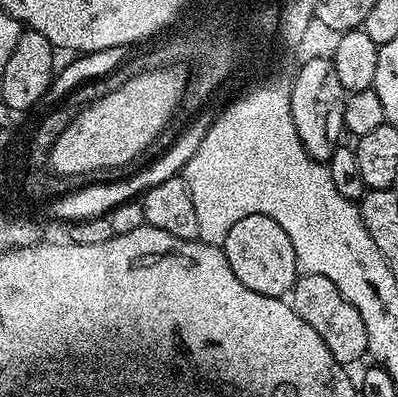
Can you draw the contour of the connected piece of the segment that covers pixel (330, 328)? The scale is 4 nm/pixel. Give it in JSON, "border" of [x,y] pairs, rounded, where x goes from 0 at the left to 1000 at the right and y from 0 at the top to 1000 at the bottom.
{"border":[[[766,688],[746,695],[744,710],[734,715],[729,766],[736,783],[759,793],[759,804],[769,804],[769,814],[779,814],[779,824],[789,824],[789,834],[809,844],[809,864],[829,874],[829,894],[849,904],[857,924],[884,924],[874,919],[920,899],[925,889],[920,814],[910,814],[910,793],[899,793],[889,763],[879,763],[869,743],[859,743],[859,733],[849,733],[849,723],[839,723],[839,713],[819,703],[819,693]]]}

